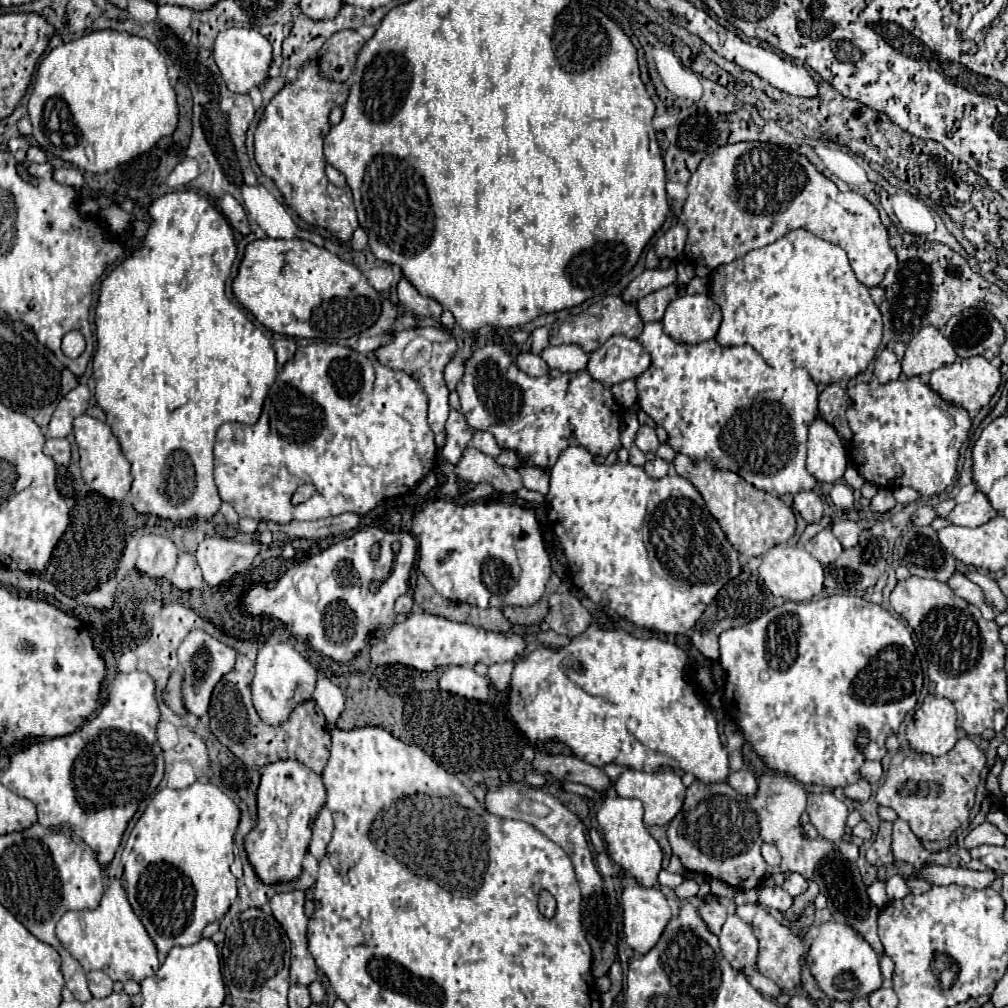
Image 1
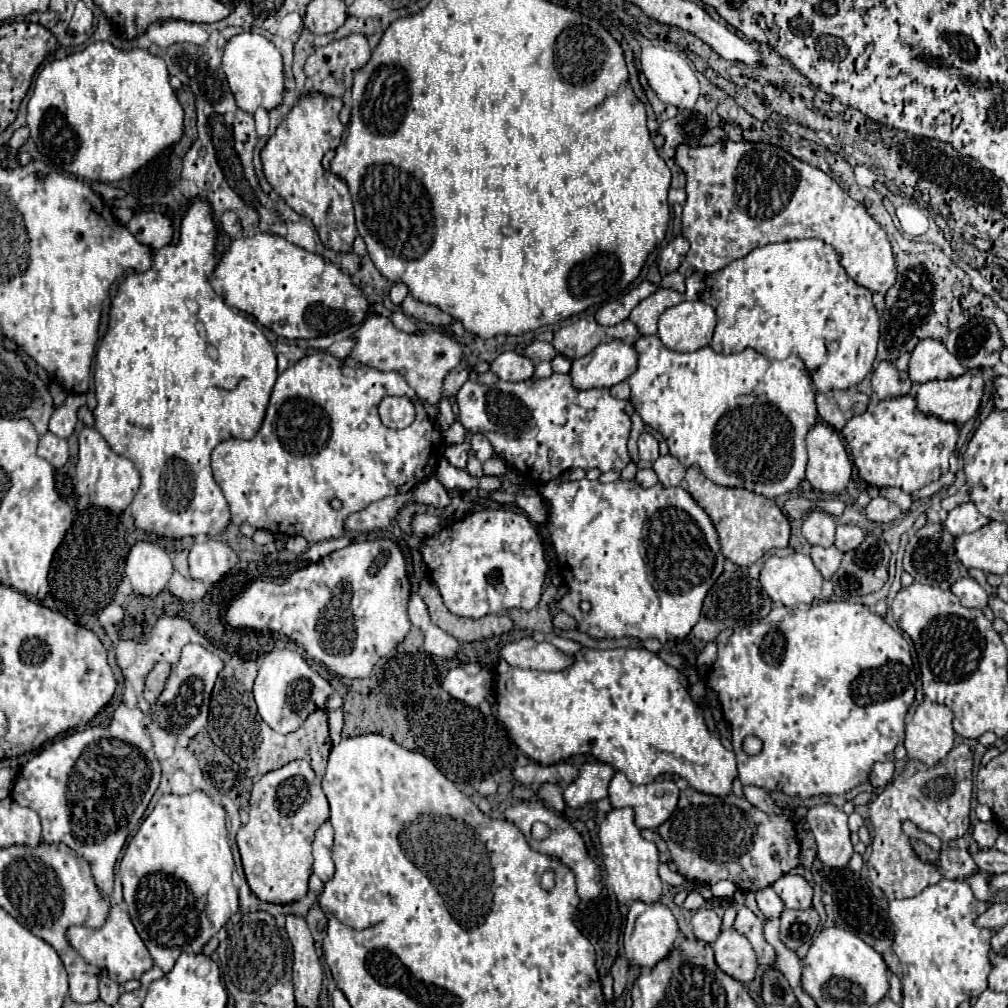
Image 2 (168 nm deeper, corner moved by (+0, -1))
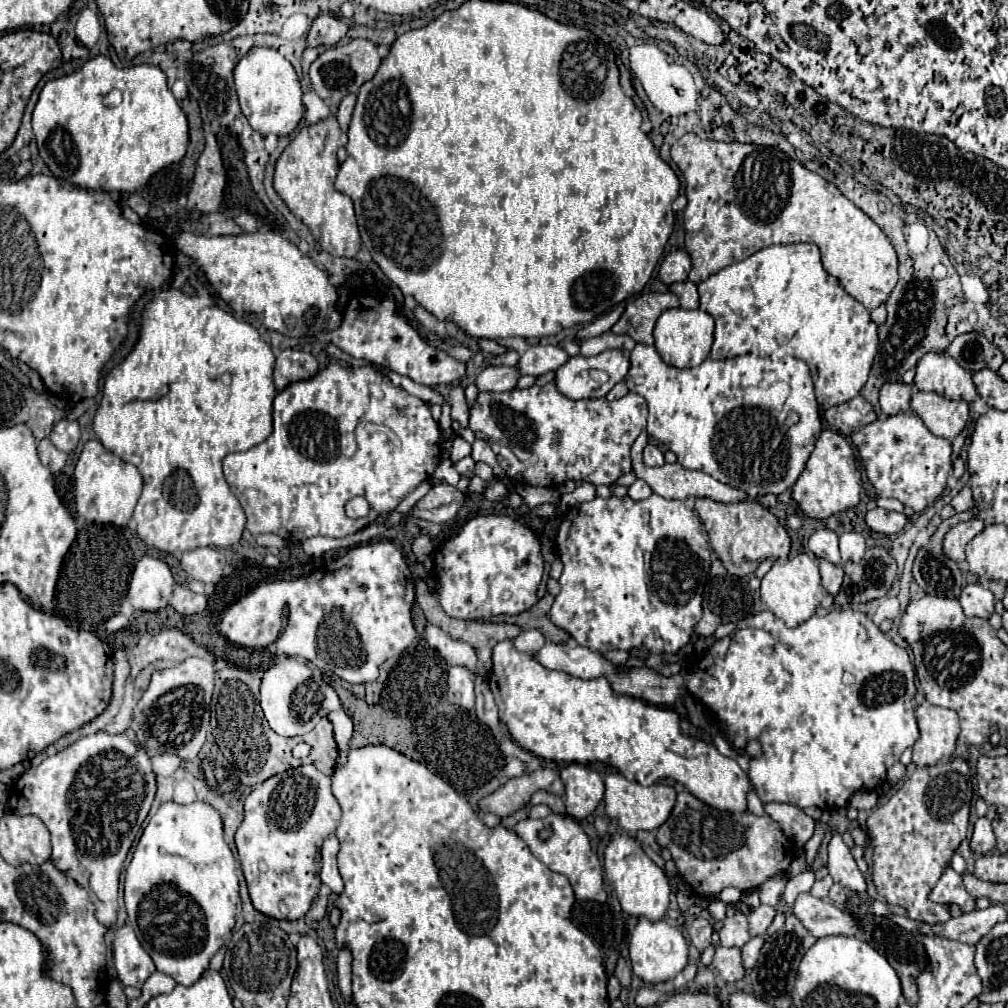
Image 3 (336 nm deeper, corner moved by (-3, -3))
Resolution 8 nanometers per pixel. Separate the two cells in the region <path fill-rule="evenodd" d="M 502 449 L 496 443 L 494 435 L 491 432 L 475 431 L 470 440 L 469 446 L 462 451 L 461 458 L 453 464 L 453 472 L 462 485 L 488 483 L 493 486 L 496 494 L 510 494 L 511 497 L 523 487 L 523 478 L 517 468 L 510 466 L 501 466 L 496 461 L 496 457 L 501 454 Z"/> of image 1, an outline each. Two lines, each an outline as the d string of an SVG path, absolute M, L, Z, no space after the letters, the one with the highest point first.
M475 431L469 445L477 448L477 450L480 450L483 454L494 458L502 452L502 449L500 449L500 446L496 443L496 439L494 439L494 435L492 435L491 432Z
M471 445L462 451L460 460L453 464L453 466L455 476L464 486L470 483L477 485L489 482L489 484L493 486L496 494L502 492L502 494L510 494L511 497L514 497L515 493L523 487L523 478L517 468L501 466L499 462L496 461L496 458L483 454Z

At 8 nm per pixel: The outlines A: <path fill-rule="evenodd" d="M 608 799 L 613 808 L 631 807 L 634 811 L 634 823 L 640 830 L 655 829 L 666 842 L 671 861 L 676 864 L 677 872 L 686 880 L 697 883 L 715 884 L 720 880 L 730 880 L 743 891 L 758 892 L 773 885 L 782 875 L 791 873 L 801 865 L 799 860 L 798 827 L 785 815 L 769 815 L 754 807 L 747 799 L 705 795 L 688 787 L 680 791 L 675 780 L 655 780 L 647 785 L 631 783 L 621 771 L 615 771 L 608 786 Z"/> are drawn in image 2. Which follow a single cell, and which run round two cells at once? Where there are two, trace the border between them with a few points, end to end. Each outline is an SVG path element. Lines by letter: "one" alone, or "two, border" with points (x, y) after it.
A: two, border (681, 791), (678, 794), (675, 808), (657, 829)

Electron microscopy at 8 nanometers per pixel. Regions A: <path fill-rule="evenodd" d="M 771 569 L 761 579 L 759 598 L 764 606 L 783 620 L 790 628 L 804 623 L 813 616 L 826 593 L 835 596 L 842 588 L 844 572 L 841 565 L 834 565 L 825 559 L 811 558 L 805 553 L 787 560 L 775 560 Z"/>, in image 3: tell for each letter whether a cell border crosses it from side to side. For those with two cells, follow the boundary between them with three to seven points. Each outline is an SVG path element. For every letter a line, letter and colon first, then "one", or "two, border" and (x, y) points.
A: two, border (817, 559), (820, 581), (825, 590)

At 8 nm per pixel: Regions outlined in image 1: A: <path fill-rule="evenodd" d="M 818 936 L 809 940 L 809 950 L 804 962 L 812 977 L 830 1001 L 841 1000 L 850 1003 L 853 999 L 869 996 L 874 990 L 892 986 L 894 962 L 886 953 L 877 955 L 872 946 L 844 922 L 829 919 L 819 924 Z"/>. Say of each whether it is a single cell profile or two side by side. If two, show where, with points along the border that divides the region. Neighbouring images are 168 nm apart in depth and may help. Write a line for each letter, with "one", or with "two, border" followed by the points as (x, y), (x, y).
A: two, border (879, 955), (878, 966), (883, 984)

